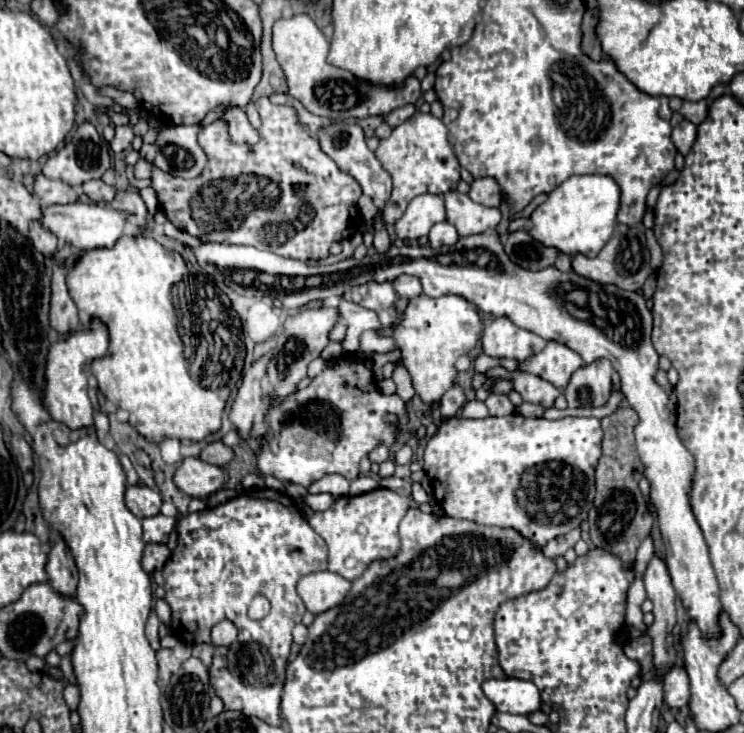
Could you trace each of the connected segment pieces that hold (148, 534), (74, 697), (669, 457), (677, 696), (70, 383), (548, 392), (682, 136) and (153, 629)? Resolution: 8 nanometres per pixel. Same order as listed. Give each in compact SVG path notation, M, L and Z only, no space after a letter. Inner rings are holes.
M156 514L156 516L144 518L142 526L144 526L144 542L164 542L166 544L168 542L168 534L176 526L176 518L164 516L164 514Z
M68 684L66 690L64 690L64 700L66 700L66 704L68 704L70 710L76 710L78 702L80 702L80 690L76 686Z
M484 232L474 236L460 238L448 250L434 250L430 246L392 246L386 254L364 256L362 260L342 260L330 266L306 266L302 260L290 260L272 252L264 252L252 246L234 246L234 244L218 244L218 242L204 242L200 248L194 250L202 272L210 274L212 278L222 280L224 284L234 286L230 280L230 270L234 268L250 268L256 272L266 272L272 276L324 276L328 274L328 286L318 288L302 288L284 296L282 302L286 308L302 308L310 300L324 300L334 294L344 294L352 286L364 284L368 280L384 282L388 278L396 278L400 274L410 274L420 278L424 294L430 298L440 298L446 294L456 294L472 302L480 312L492 316L506 316L516 326L530 330L544 340L554 340L566 344L570 350L578 352L582 360L594 362L600 358L608 358L612 368L620 374L622 392L630 406L638 412L640 424L634 428L636 432L636 446L646 466L644 474L650 480L652 492L650 498L658 512L660 532L666 546L666 564L674 584L676 594L682 600L682 606L692 622L700 628L704 638L720 638L720 586L716 582L714 566L708 554L708 546L704 542L702 530L692 514L688 502L688 490L694 476L694 458L684 448L676 434L676 426L670 420L670 412L666 408L668 394L656 382L658 370L658 354L650 342L652 332L652 312L646 306L646 300L640 292L628 292L618 286L602 286L588 278L578 276L576 272L560 272L556 268L546 268L540 272L530 272L514 262L504 254L504 248L498 240L496 232ZM598 300L612 300L612 308L608 314L608 326L612 326L612 338L592 322L590 316L582 316L586 312L586 302Z
M674 666L664 678L664 702L670 708L682 708L690 700L688 674L682 666Z
M92 322L90 326L80 326L72 334L72 338L50 346L44 372L42 406L48 410L48 414L52 414L52 420L64 422L70 430L88 428L94 424L84 364L88 364L92 358L104 356L106 352L108 352L108 332L100 322Z
M492 368L490 372L486 372L494 378L504 378L508 382L512 382L514 390L524 398L524 402L532 402L532 404L540 404L544 408L550 408L554 404L554 400L558 398L558 390L542 380L540 376L534 376L534 374L528 374L524 370L516 370L516 372L508 372L504 368Z
M682 120L674 130L672 130L672 142L676 146L676 150L686 156L688 150L692 148L696 140L696 126L690 120Z
M151 612L146 622L146 638L150 640L150 646L152 646L154 650L160 648L158 626L160 626L160 620L158 620L158 616L156 616L155 612Z

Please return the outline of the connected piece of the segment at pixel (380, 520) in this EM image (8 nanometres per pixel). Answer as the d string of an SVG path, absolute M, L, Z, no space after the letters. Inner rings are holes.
M378 488L378 490L366 492L366 494L360 494L360 496L342 496L342 498L334 500L334 504L328 510L316 512L308 522L328 544L328 570L340 574L346 580L356 580L368 568L370 562L394 558L400 552L398 524L404 518L408 508L410 508L410 498L400 496L386 488Z

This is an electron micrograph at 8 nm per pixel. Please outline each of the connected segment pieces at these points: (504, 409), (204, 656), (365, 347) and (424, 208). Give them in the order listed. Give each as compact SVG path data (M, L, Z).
M490 394L486 398L486 406L490 410L490 416L508 416L516 412L516 406L510 402L506 394Z
M198 644L198 646L192 648L192 656L200 658L206 668L212 666L212 654L214 654L214 646L212 644Z
M366 330L362 336L360 336L360 350L364 354L370 354L370 352L390 352L394 350L394 340L390 336L382 336L382 334L376 334L374 330Z
M422 194L408 204L404 216L394 224L394 230L402 240L416 240L420 236L426 236L434 224L444 220L446 214L442 196Z

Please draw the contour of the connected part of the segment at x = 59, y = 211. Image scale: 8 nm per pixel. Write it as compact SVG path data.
M74 202L72 206L44 206L42 208L42 226L46 230L52 230L60 240L72 242L72 246L80 246L80 250L92 250L92 248L110 248L116 244L116 240L122 236L122 224L126 220L124 212L104 208L100 204L84 204Z

